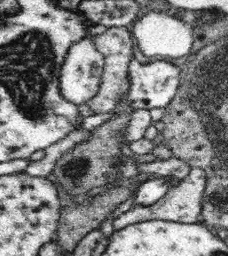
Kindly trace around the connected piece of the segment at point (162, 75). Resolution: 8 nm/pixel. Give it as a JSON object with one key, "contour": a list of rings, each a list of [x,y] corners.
{"contour":[[[136,59],[129,62],[129,91],[127,92],[127,101],[131,108],[169,108],[171,100],[175,98],[178,86],[179,76],[178,68],[168,61],[153,61],[148,64],[141,64]]]}

